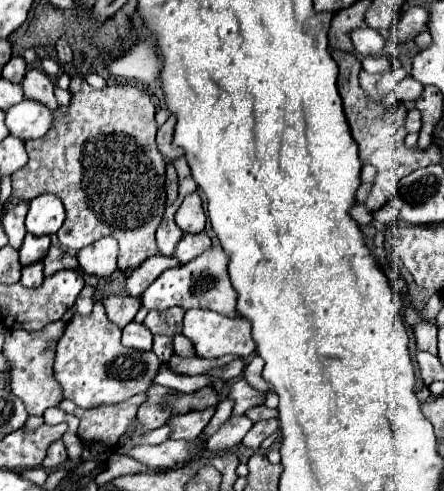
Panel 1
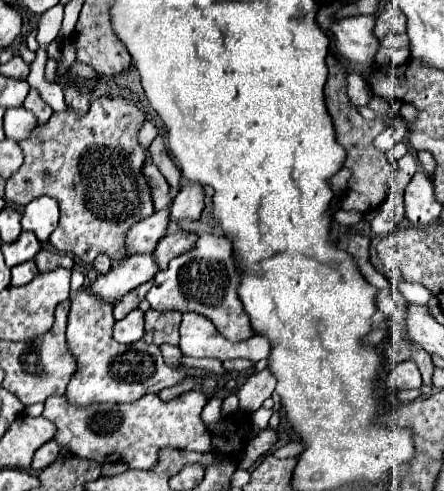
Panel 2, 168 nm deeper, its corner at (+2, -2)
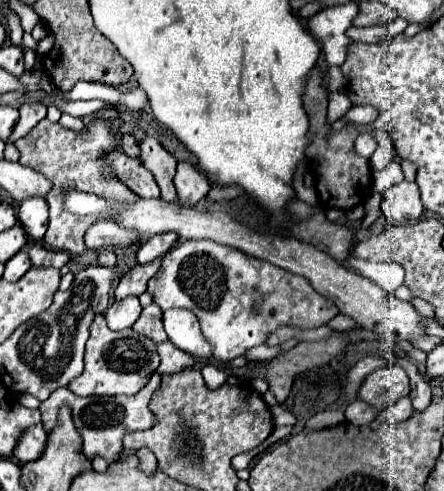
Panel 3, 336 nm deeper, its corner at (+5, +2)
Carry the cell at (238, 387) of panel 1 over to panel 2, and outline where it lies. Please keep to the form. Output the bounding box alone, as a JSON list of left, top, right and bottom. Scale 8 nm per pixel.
[238,369,276,413]

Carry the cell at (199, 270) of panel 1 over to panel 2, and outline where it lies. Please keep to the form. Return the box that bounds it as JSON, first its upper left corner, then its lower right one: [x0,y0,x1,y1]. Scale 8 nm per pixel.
[146,235,256,343]

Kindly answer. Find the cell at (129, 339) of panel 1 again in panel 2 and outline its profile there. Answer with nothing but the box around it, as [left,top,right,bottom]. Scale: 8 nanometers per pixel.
[114,309,144,345]

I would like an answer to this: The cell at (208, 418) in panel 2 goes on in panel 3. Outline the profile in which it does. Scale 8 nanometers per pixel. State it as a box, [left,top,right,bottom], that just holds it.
[201,365,229,389]

